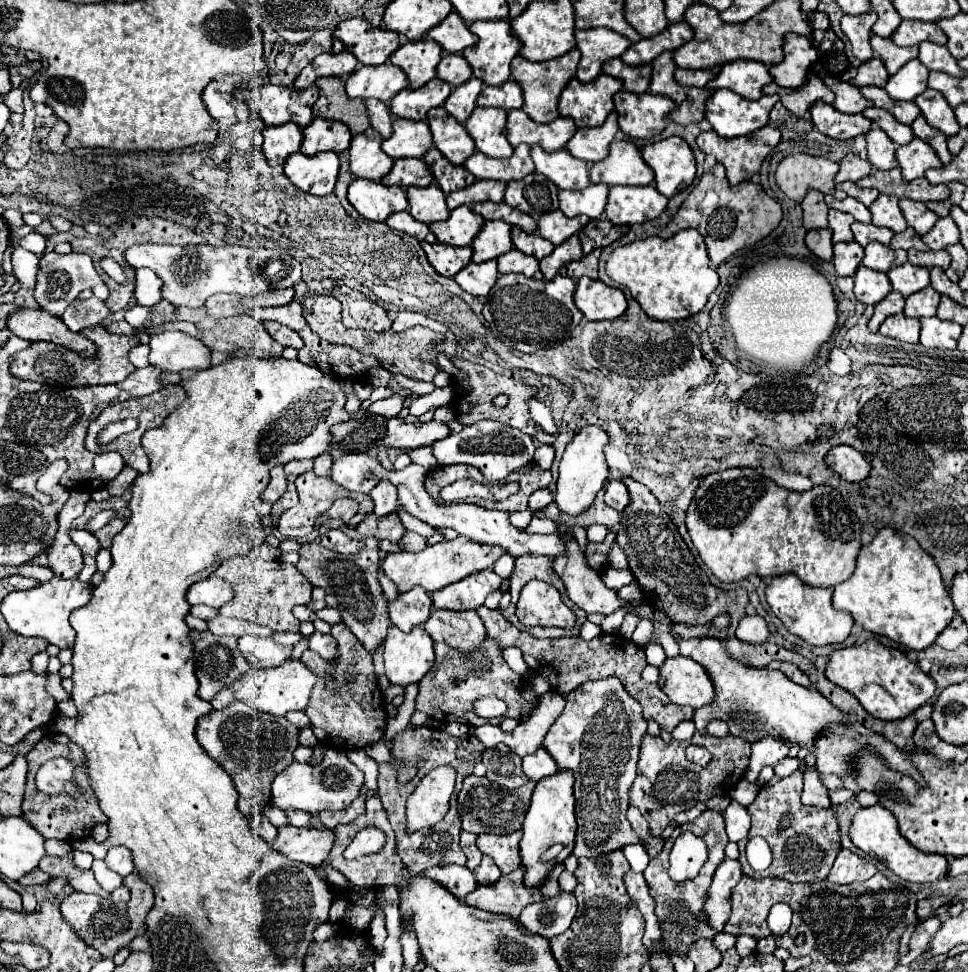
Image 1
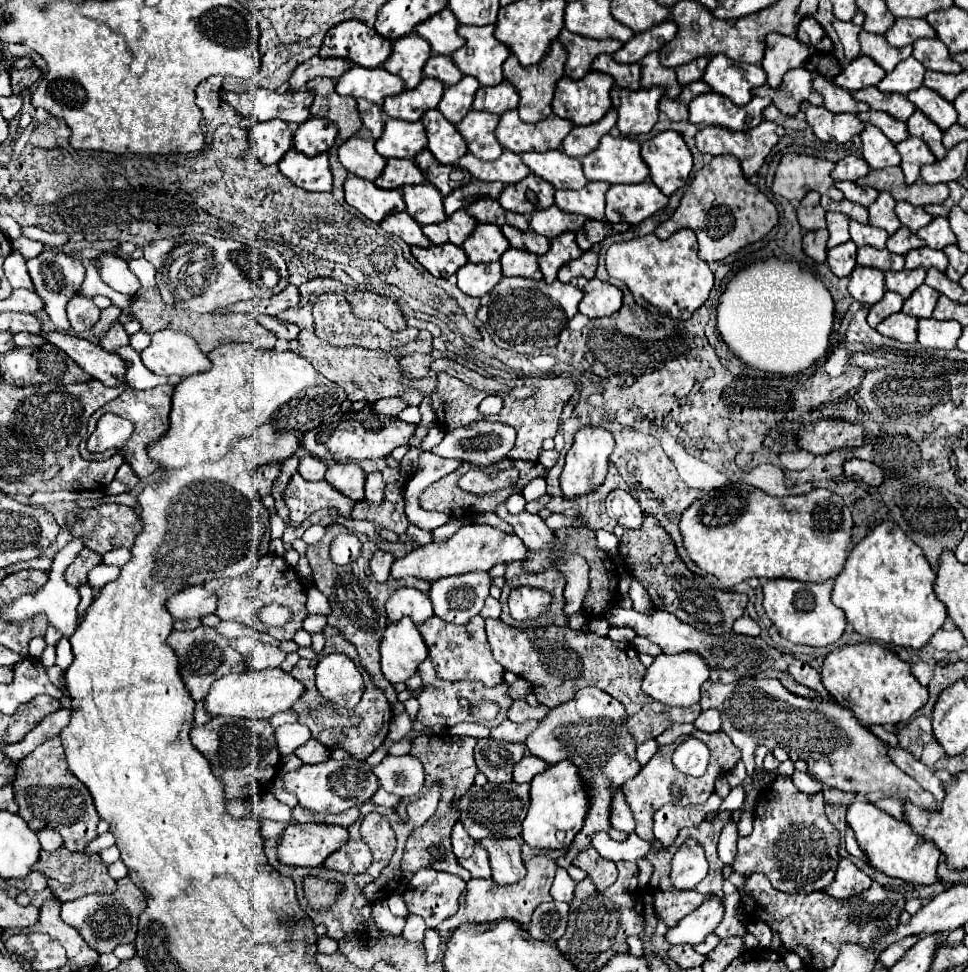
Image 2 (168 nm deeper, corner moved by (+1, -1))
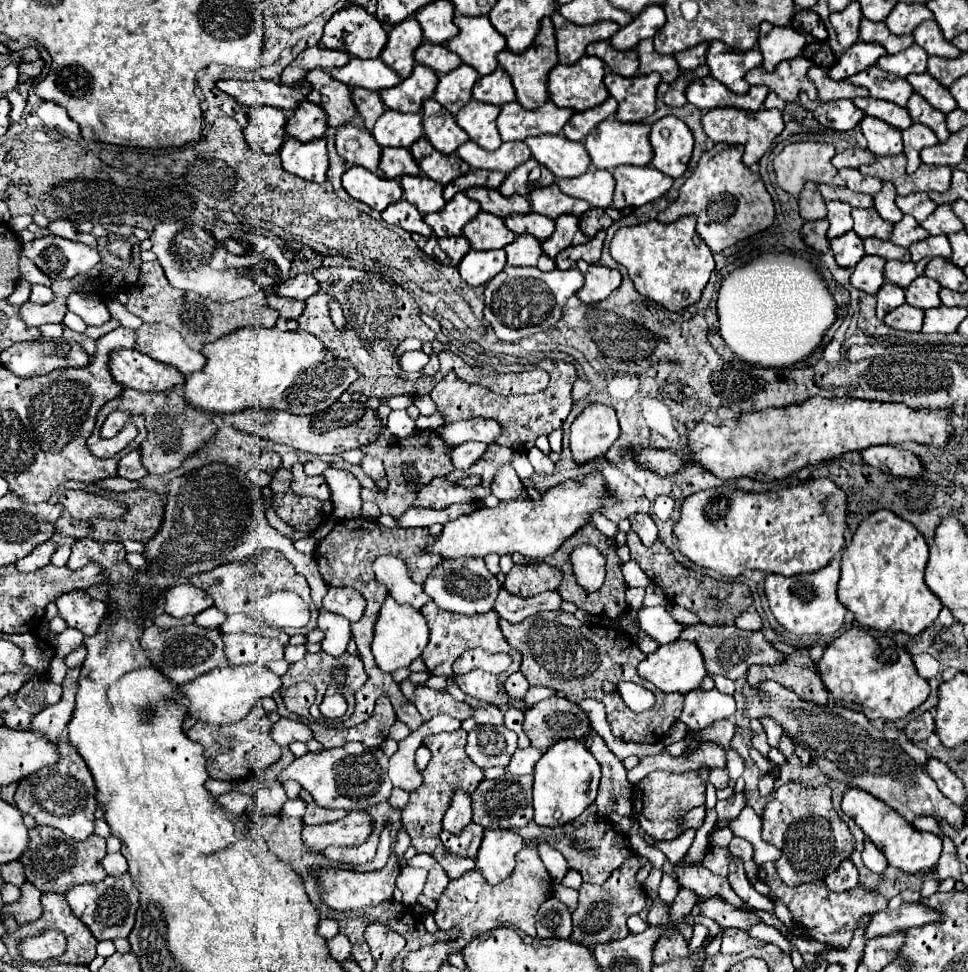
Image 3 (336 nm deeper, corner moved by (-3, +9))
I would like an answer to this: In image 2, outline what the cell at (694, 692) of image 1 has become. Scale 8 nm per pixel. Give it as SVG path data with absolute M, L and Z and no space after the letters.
M695 652L659 654L655 662L647 668L641 688L645 694L667 706L693 706L699 702L699 688L707 678L709 678L709 668L699 654Z

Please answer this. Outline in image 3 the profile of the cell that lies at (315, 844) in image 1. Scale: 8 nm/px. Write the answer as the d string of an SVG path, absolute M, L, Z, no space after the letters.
M349 812L343 820L303 826L303 844L307 852L323 852L327 846L359 846L371 834L371 820L365 812Z

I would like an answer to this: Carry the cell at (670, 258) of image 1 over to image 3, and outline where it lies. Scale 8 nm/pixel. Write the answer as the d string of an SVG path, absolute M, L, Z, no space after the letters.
M683 216L673 224L653 220L639 226L619 228L611 242L611 256L627 268L639 294L663 304L671 312L679 312L699 302L701 292L715 270L711 250L705 244L695 244L695 234L695 216Z

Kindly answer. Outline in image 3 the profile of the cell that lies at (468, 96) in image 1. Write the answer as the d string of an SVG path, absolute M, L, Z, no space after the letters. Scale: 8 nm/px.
M461 64L459 68L451 70L449 74L443 74L443 78L437 84L435 100L453 116L471 100L471 88L477 80L475 68Z

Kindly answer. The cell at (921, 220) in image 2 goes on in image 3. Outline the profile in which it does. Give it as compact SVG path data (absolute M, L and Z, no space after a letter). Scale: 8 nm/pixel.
M923 192L909 194L909 196L897 196L897 206L903 214L911 214L917 222L923 222L937 208L937 204L933 200L929 200L929 196Z

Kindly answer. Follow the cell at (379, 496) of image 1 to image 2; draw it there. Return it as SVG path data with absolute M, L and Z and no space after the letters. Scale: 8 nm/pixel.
M371 472L365 478L365 500L381 504L385 492L385 482L381 478L381 472Z

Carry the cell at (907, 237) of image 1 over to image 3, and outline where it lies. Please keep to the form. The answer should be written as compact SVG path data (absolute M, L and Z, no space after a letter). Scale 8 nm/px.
M903 216L903 220L897 222L895 228L893 228L893 232L891 232L891 242L909 248L911 244L915 244L915 242L927 238L927 236L929 236L929 232L923 230L923 228L917 224L915 218Z

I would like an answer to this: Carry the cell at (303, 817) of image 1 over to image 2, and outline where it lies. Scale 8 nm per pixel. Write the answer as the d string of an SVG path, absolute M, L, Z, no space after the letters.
M263 794L257 802L253 802L251 814L253 814L253 818L259 818L259 820L263 820L263 818L281 820L281 822L291 820L291 808L281 804L279 800L275 800L273 794Z

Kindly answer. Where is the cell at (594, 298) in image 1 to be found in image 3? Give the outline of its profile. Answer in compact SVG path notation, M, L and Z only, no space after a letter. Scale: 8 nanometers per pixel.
M589 266L589 272L585 274L585 286L577 292L577 298L583 304L593 304L605 300L615 288L621 284L619 270L611 270L605 266Z

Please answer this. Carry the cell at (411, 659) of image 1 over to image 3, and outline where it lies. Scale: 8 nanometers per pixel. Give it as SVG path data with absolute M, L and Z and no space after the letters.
M391 596L385 600L379 620L375 624L375 638L373 638L373 656L377 666L383 672L395 672L397 668L407 668L425 648L429 640L429 628L423 620L423 614L411 606L397 604Z

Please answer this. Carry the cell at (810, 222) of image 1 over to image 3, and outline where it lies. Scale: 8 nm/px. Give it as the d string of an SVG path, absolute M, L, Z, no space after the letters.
M807 182L801 196L799 196L799 208L803 220L821 220L827 216L825 200L817 188L815 182Z

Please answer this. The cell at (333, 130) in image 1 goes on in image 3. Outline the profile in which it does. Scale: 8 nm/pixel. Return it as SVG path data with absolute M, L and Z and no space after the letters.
M305 100L287 120L287 134L299 142L323 138L327 132L327 114L317 104Z

